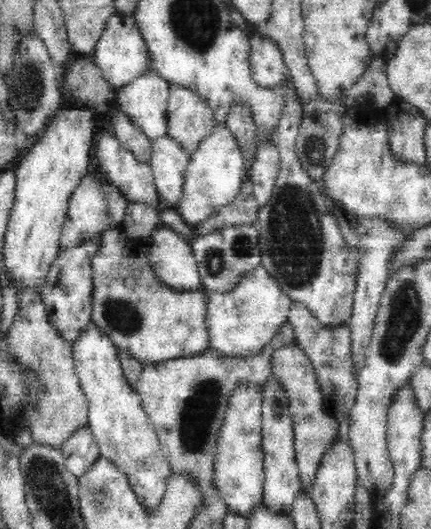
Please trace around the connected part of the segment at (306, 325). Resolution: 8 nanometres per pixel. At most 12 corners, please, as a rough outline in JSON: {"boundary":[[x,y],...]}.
{"boundary":[[291,302],[287,322],[329,414],[355,402],[347,324],[327,326]]}

